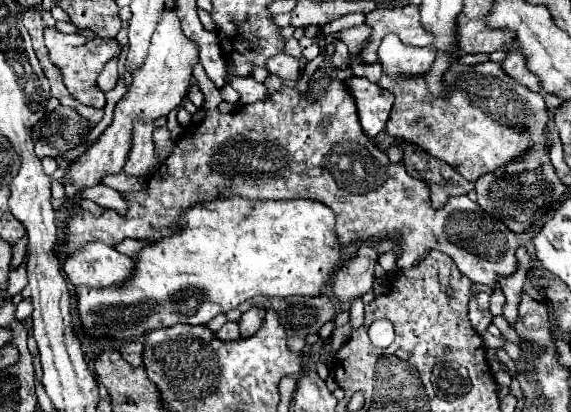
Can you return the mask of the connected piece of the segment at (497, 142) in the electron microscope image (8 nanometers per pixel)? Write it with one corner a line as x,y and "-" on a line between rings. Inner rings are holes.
456,60
450,66
450,70
446,70
442,82
448,86
448,92
444,98
434,98
434,94
430,94
426,86
426,74
422,74
422,78
390,78
382,74
382,78
378,80
378,86
382,86
384,90
390,90
396,98
384,132
392,138
402,138
406,142
416,144
418,148
426,150
430,156
450,164
456,172
460,172
470,182
476,182
482,174
488,174
490,170
508,166
538,142
546,150
550,148
548,110
542,94
526,90
526,86
514,82
514,78
510,78
500,64
482,62
482,64
466,66

